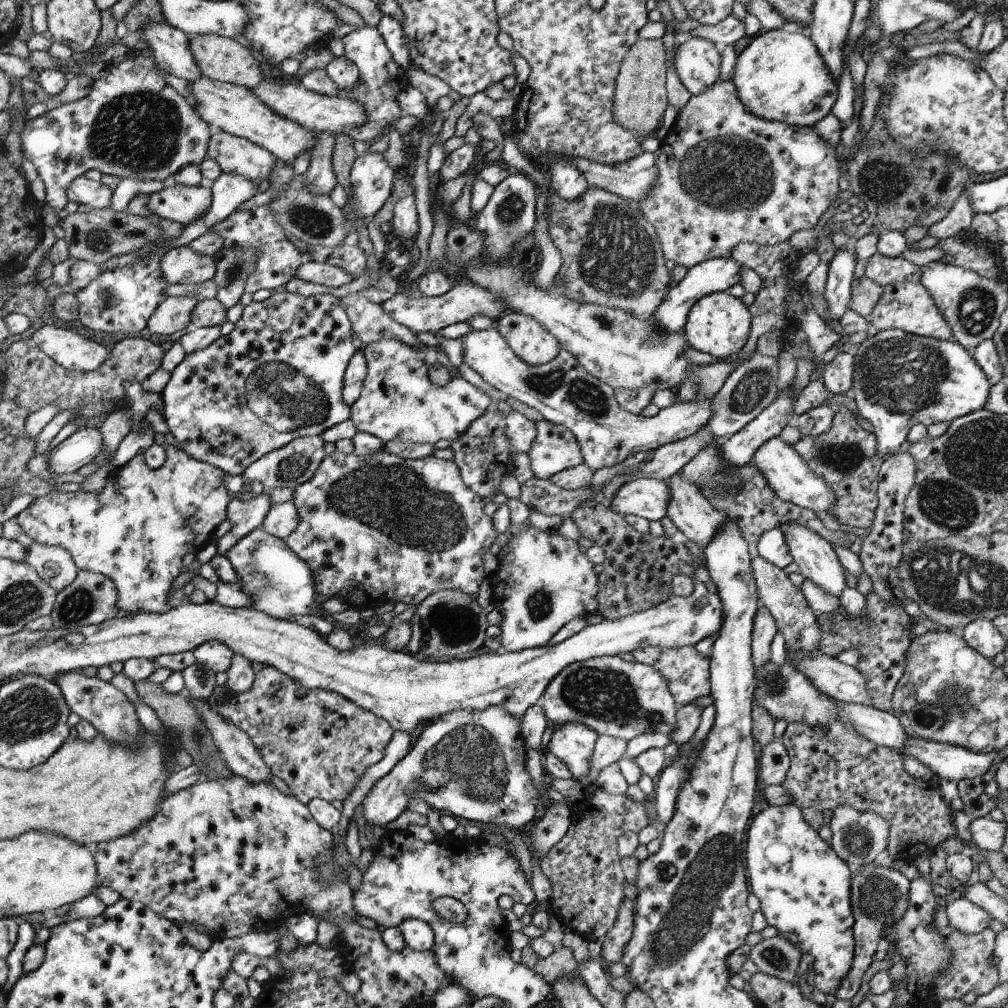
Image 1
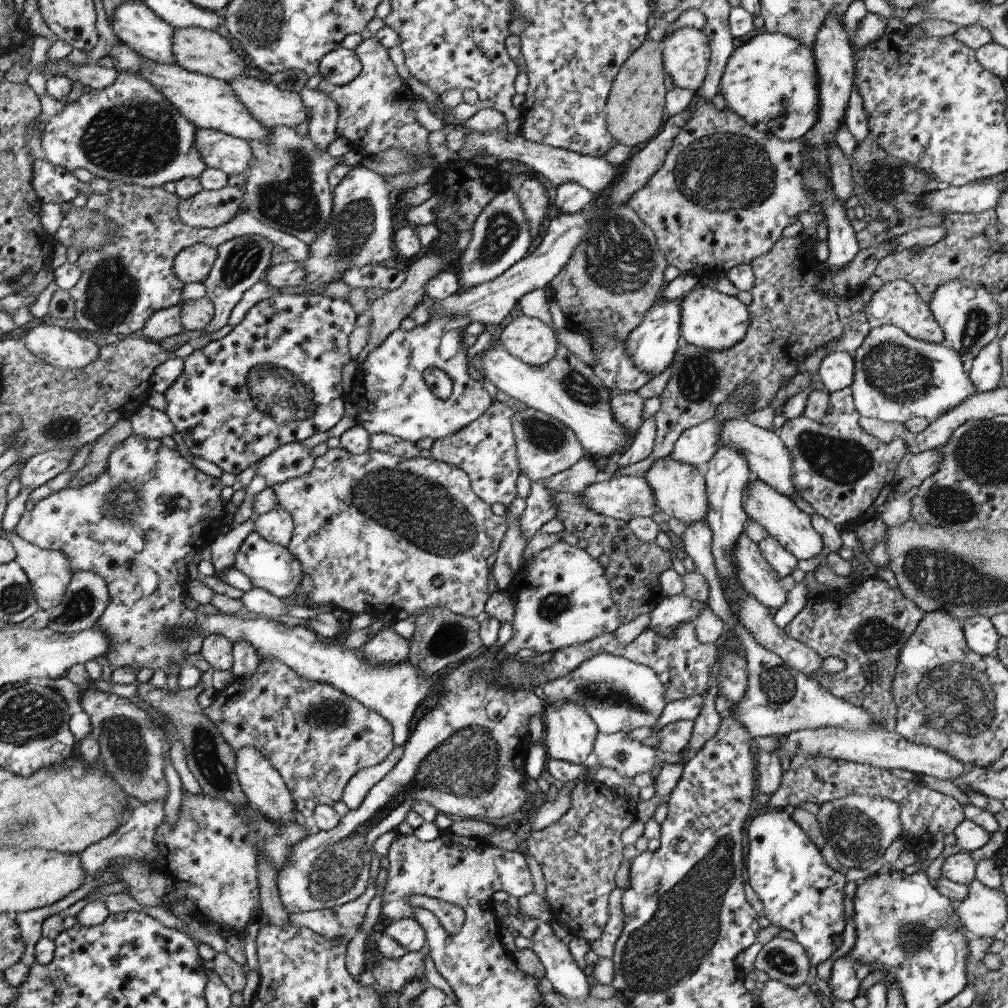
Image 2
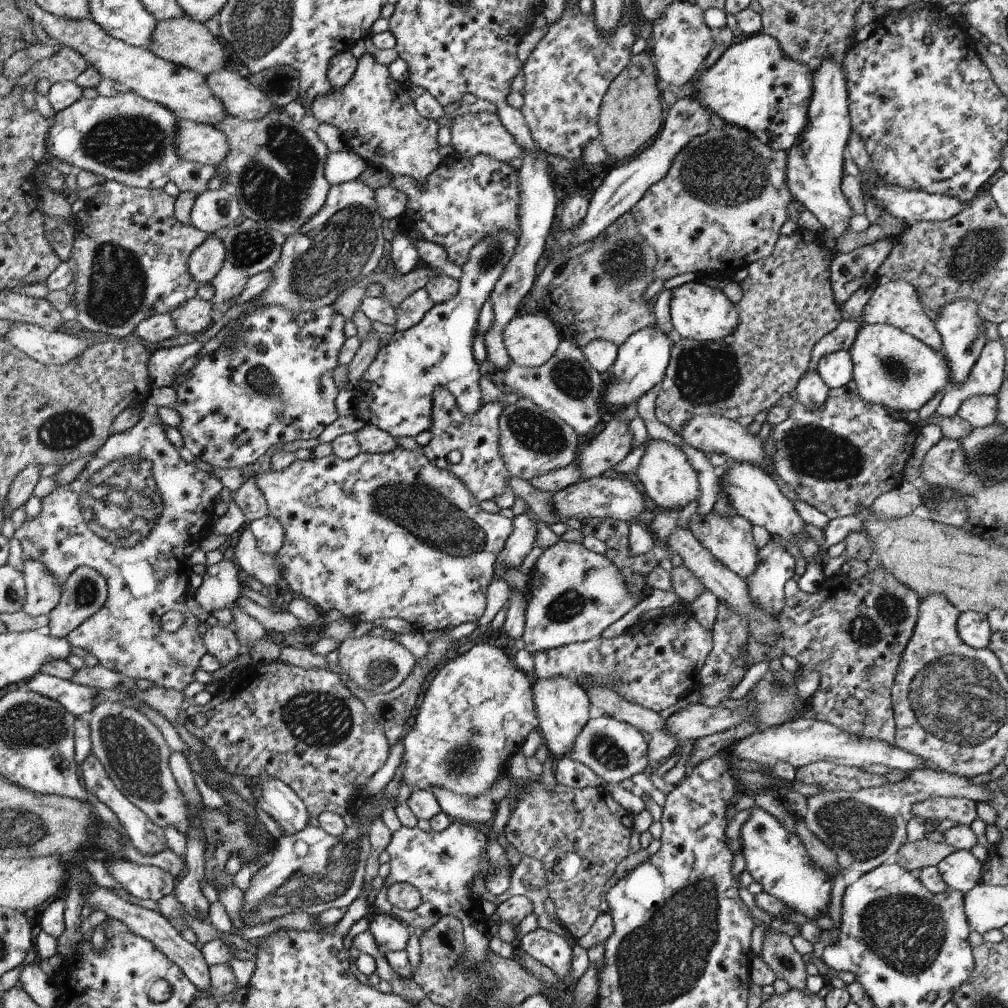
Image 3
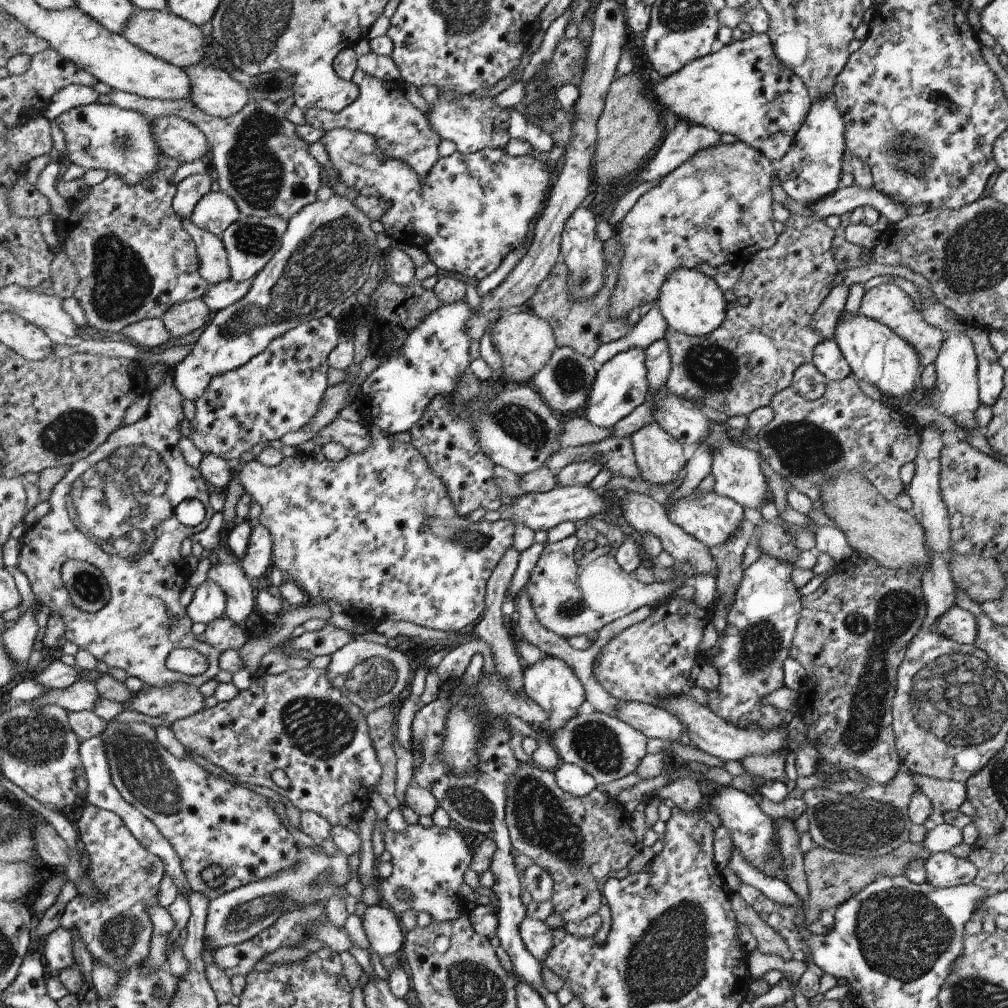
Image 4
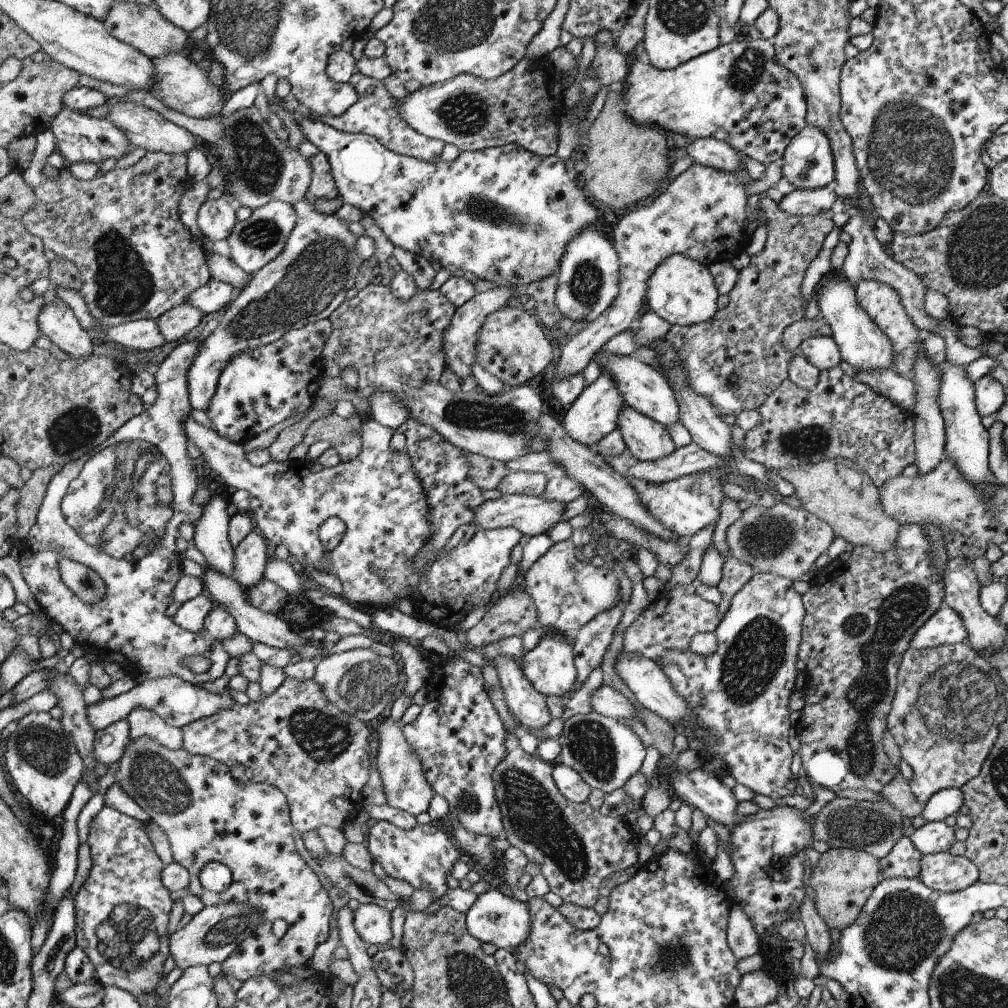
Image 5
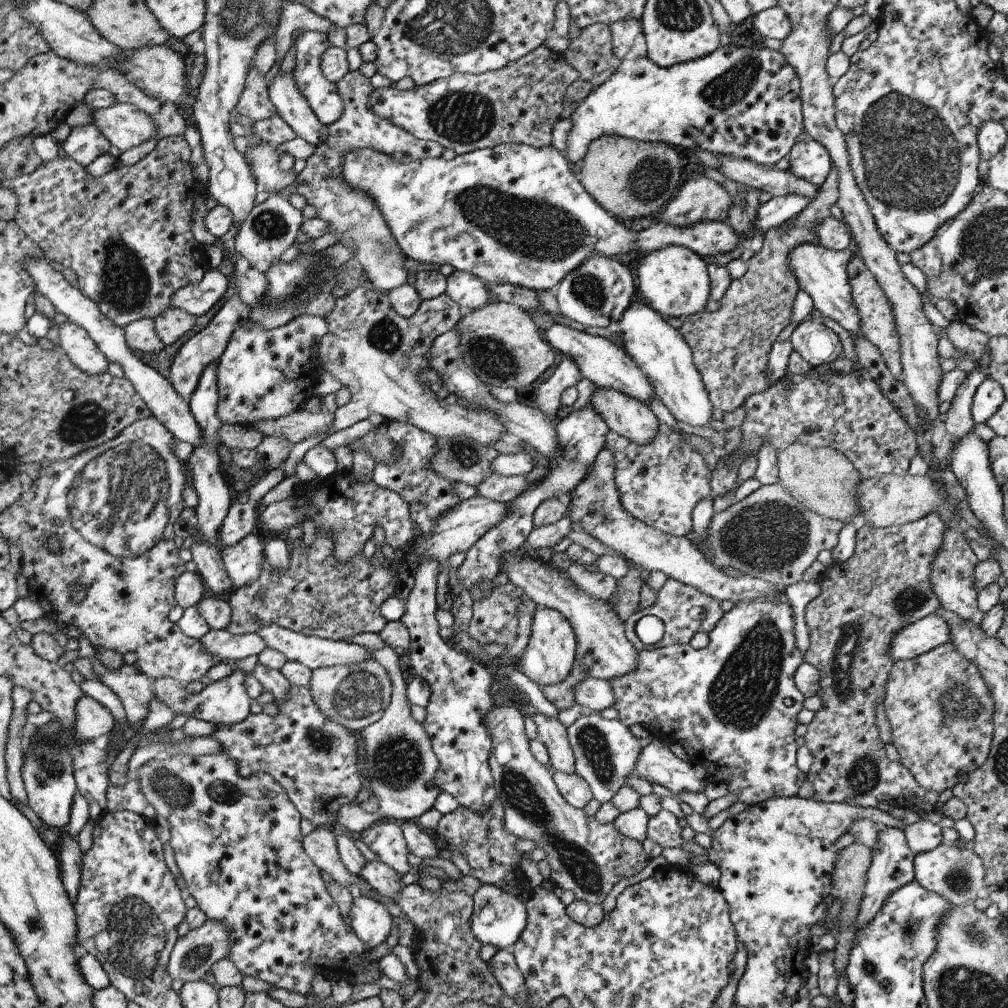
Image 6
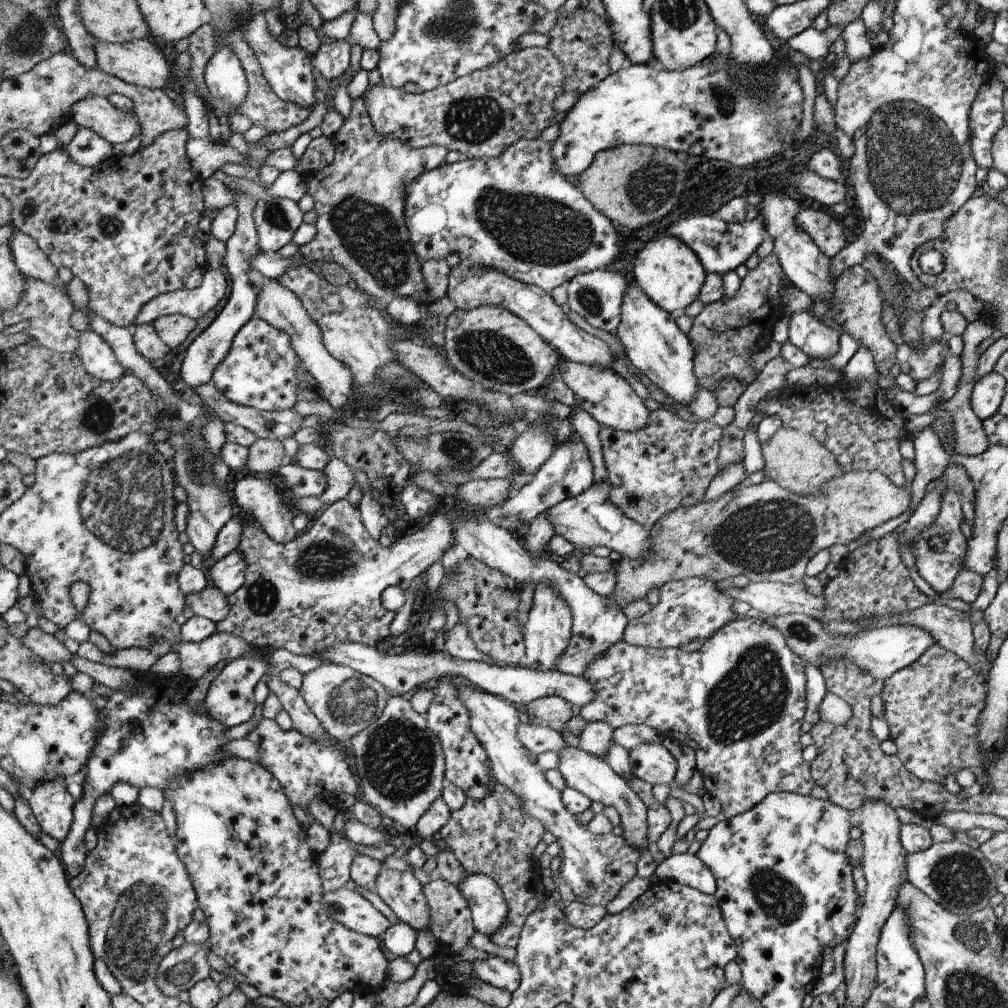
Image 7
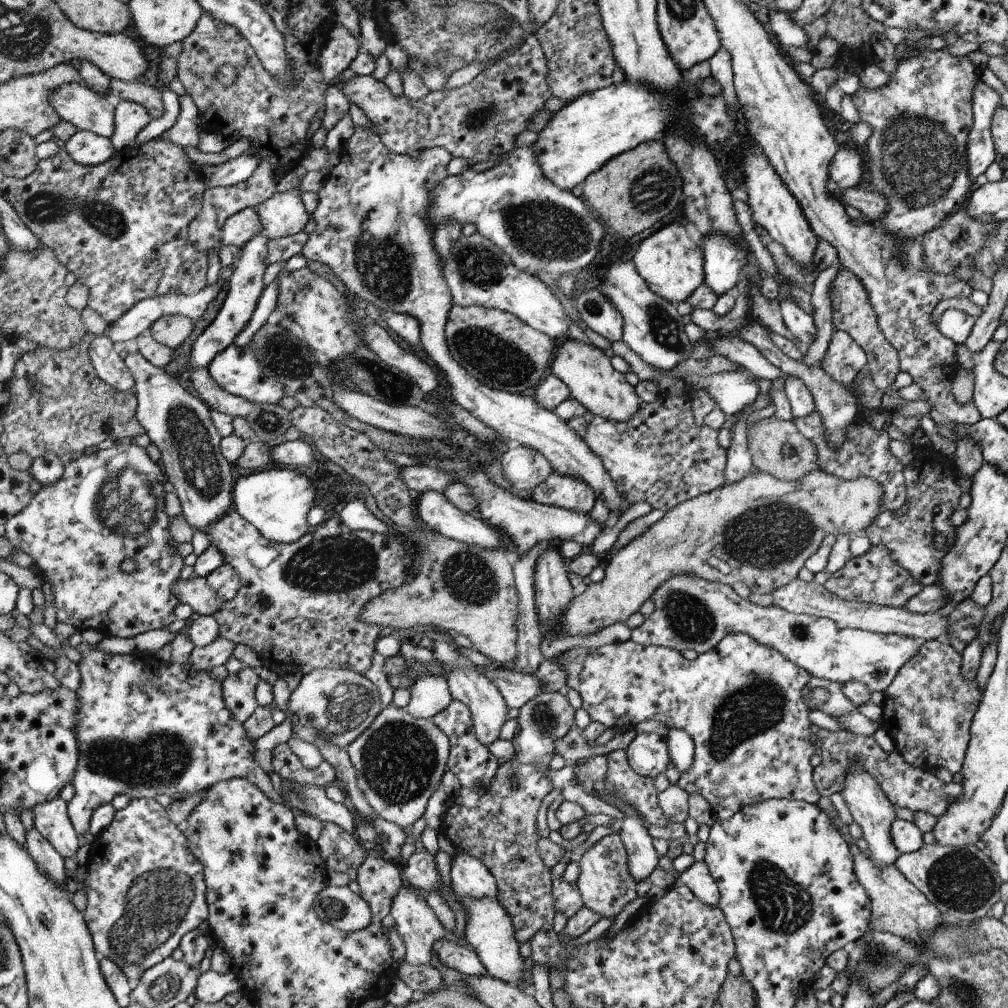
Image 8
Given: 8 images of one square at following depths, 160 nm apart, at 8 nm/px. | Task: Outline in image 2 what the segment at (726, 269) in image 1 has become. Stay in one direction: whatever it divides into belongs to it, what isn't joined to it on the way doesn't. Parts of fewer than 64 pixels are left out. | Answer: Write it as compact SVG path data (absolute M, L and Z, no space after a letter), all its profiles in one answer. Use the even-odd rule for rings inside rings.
M683 298L676 301L660 301L654 303L652 308L644 315L642 322L628 335L625 340L627 355L640 372L647 373L652 378L662 374L670 364L674 363L678 352L680 340L680 303Z

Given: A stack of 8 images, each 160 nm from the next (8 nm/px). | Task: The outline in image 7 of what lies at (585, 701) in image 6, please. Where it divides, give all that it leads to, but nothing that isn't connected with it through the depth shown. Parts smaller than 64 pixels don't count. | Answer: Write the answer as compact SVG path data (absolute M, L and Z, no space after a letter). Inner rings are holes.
M342 643L323 651L318 658L330 659L332 663L353 668L360 674L375 678L386 689L396 690L403 695L408 690L426 686L430 680L436 682L440 679L451 678L456 681L468 682L480 690L498 695L512 704L530 704L533 700L558 695L571 702L574 707L586 706L594 698L593 686L584 678L567 675L550 669L541 671L530 667L487 663L484 661L467 661L453 657L449 652L405 652L399 655L383 653L376 647L369 647L360 643Z

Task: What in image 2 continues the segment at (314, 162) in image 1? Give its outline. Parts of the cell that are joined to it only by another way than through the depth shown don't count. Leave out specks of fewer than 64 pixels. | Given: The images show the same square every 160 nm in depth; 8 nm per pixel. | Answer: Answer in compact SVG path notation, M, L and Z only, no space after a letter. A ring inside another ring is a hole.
M308 89L299 92L306 105L309 119L309 137L321 151L327 151L328 144L337 138L338 105L324 92Z

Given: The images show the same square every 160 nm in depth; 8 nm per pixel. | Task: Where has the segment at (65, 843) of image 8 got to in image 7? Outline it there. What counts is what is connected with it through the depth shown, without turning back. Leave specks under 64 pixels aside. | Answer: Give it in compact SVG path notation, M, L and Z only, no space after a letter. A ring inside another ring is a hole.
M62 777L40 783L29 793L28 804L42 832L62 844L74 822L75 797L66 790Z

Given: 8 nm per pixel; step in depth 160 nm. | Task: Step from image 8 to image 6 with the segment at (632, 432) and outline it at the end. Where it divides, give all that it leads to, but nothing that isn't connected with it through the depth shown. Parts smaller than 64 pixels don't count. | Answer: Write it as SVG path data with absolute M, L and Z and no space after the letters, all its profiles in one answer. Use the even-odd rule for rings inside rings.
M660 423L651 443L639 445L617 432L608 431L605 446L614 455L615 485L620 502L630 516L663 533L690 536L692 510L700 499L712 496L711 471L700 452L684 441L684 435Z

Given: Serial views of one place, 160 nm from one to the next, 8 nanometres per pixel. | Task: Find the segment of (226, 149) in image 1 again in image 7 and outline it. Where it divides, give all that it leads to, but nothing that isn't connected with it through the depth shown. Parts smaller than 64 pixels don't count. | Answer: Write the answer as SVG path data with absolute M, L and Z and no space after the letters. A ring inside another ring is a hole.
M100 95L80 99L71 108L70 120L78 126L93 129L112 145L128 142L142 131L135 114L117 109L107 97Z

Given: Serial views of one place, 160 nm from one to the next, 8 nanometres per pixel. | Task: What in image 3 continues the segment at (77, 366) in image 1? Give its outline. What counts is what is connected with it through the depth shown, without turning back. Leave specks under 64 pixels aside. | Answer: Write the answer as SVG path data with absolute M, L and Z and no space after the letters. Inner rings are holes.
M18 323L12 325L3 338L46 366L66 364L86 350L76 329L49 331L30 323Z

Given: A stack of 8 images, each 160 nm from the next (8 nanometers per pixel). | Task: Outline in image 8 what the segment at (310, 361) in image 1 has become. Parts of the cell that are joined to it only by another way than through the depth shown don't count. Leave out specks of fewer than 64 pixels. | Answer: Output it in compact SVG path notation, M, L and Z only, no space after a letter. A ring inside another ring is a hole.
M232 344L227 351L220 352L210 367L207 368L212 379L225 391L240 398L246 398L258 404L279 405L279 401L287 396L284 384L278 380L273 380L264 373L263 364L260 361L256 350L247 344L238 347Z

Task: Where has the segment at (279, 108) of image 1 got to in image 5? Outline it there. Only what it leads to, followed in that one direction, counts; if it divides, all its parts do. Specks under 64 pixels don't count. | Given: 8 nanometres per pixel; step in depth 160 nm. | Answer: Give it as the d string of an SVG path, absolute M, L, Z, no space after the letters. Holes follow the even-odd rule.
M176 52L152 60L155 62L155 68L158 69L159 76L151 94L162 104L172 108L172 110L196 118L210 118L222 114L222 110L226 106L223 93L220 88L210 84L207 72L188 59L186 53L182 55Z

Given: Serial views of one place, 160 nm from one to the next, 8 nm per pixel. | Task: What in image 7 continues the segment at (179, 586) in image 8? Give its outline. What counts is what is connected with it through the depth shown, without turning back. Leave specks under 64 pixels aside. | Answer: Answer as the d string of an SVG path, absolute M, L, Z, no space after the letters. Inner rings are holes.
M206 585L203 591L187 594L186 603L195 615L209 618L213 623L226 619L231 610L227 596L214 585Z

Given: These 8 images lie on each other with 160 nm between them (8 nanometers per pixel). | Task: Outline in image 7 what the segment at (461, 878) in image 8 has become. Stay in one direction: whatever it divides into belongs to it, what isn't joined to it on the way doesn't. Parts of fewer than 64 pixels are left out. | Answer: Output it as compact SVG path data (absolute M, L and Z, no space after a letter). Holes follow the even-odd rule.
M467 873L457 887L468 901L476 931L490 936L503 926L509 908L502 889L491 876Z

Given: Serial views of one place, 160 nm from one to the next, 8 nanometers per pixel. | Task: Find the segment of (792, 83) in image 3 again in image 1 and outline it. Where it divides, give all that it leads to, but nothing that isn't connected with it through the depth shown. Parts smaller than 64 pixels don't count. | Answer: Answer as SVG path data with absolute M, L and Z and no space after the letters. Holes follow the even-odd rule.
M782 29L772 30L755 35L752 44L746 46L736 60L731 80L736 86L740 102L753 116L790 124L790 126L808 127L815 125L825 118L834 107L838 98L838 82L830 74L824 64L822 54L812 42L807 32L790 33Z

